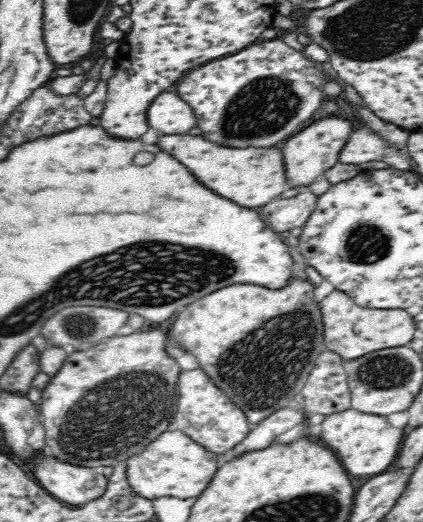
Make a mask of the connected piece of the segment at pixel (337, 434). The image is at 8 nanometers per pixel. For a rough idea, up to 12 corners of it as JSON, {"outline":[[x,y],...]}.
{"outline":[[357,410],[328,415],[316,431],[352,476],[384,472],[404,429]]}

